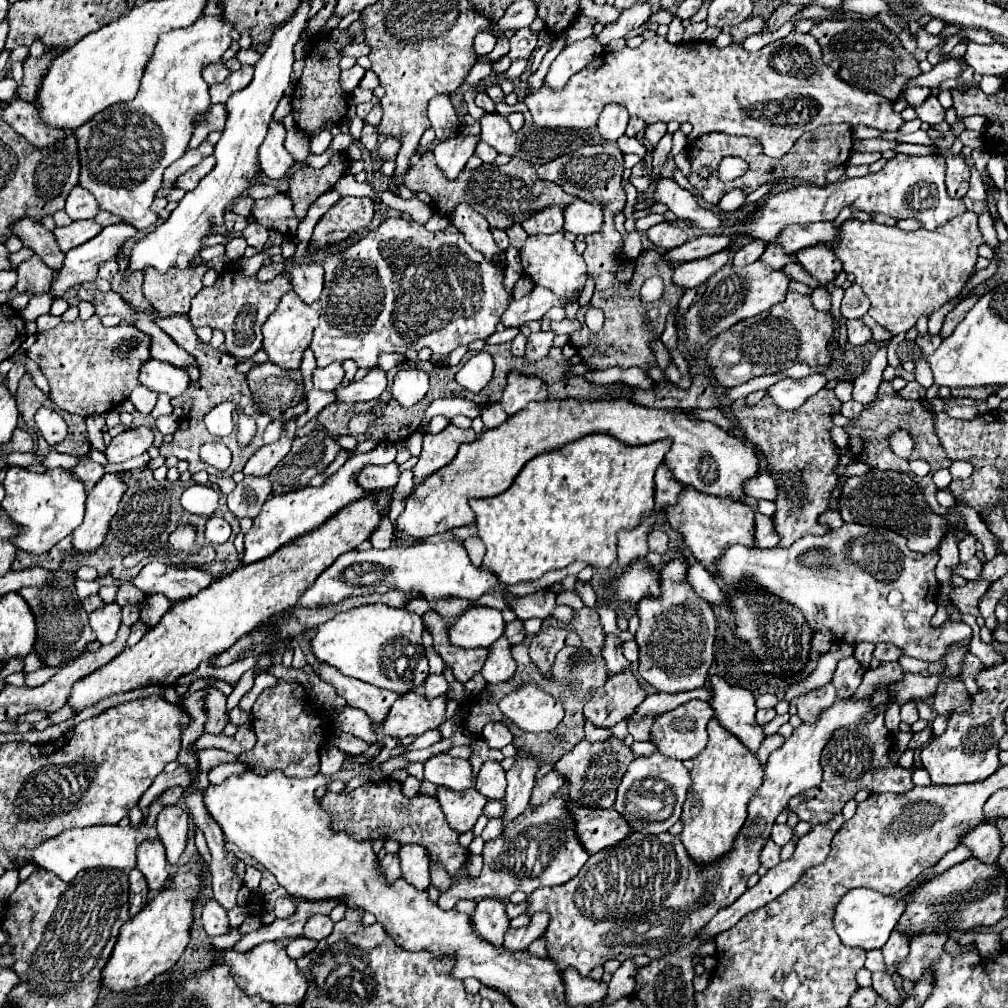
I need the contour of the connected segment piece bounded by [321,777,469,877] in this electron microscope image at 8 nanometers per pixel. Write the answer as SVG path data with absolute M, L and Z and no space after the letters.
M391 777L385 781L367 781L349 795L327 793L321 799L321 809L331 815L333 829L345 831L355 841L393 839L401 845L421 845L427 851L429 861L441 863L449 877L457 877L459 869L469 861L469 849L459 843L461 833L455 833L447 825L437 797L417 793L409 799L403 795L403 785Z

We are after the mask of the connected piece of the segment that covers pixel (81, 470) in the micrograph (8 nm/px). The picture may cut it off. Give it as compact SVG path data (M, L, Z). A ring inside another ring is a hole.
M85 457L73 467L73 473L75 473L75 477L79 477L85 483L85 489L91 489L103 477L105 469L103 469L103 465Z

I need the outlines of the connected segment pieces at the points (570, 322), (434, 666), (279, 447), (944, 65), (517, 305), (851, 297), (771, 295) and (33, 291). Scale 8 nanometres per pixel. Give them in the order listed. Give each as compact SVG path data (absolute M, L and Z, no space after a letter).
M563 319L563 321L553 321L551 323L551 331L553 333L565 333L565 335L571 335L575 331L581 329L581 323L577 319Z
M431 647L431 649L427 649L427 659L429 659L429 667L431 667L431 673L439 673L439 675L443 675L445 673L445 663L443 663L443 659L439 657L439 653Z
M284 419L282 423L282 435L279 441L271 443L271 445L263 445L261 449L257 449L253 453L253 457L247 461L243 473L245 475L269 475L271 469L289 453L293 439L287 439L285 433L288 419Z
M955 57L943 59L929 73L921 73L919 77L909 79L905 83L903 91L899 93L899 99L905 99L905 93L907 93L909 87L929 87L929 89L933 89L933 87L937 87L939 83L943 83L947 79L959 79L961 73L965 71L965 67L967 67L967 63L965 63L963 57L961 59L955 59Z
M535 287L529 295L525 295L519 301L513 301L509 305L509 309L501 317L501 323L505 327L521 327L523 321L541 319L555 305L563 307L565 301L559 299L559 297L555 297L555 293L551 293L549 289Z
M853 283L849 289L845 289L845 297L841 301L841 313L845 319L859 319L867 313L867 305L867 295L859 285Z
M755 261L755 263L747 265L747 267L725 265L723 269L719 269L707 281L707 289L701 295L701 299L697 303L693 303L689 307L689 311L685 313L685 317L683 317L683 325L685 325L685 335L687 335L689 349L697 351L709 339L713 339L721 331L727 331L737 321L755 317L757 313L767 311L775 303L781 303L783 297L785 297L785 293L787 293L789 281L791 279L783 271L771 269L771 267L763 265L761 261Z
M31 257L27 261L23 261L17 267L19 279L15 289L19 293L27 293L27 295L43 295L49 291L51 281L53 281L53 269L43 265L43 261L39 261L39 257Z

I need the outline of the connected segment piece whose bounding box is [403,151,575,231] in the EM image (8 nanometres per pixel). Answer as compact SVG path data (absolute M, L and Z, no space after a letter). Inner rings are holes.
M427 151L427 153L421 155L421 161L409 169L403 185L407 189L415 191L415 193L419 193L419 191L429 193L435 213L445 215L445 217L451 217L455 207L465 201L477 213L481 213L493 229L497 227L501 231L507 231L515 223L523 223L525 219L533 217L535 213L539 213L545 207L551 207L551 205L567 207L567 205L575 203L573 195L567 195L559 185L555 185L551 181L539 179L537 173L535 173L535 167L529 161L523 161L523 159L517 159L517 157L513 157L503 167L483 163L475 171L459 173L459 177L455 181L447 181L439 173L439 169L435 165L435 159L433 159L433 153Z

